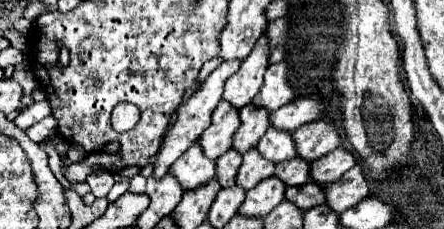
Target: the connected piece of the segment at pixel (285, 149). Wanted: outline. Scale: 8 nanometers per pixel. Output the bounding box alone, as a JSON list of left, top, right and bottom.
[257,127,297,163]

